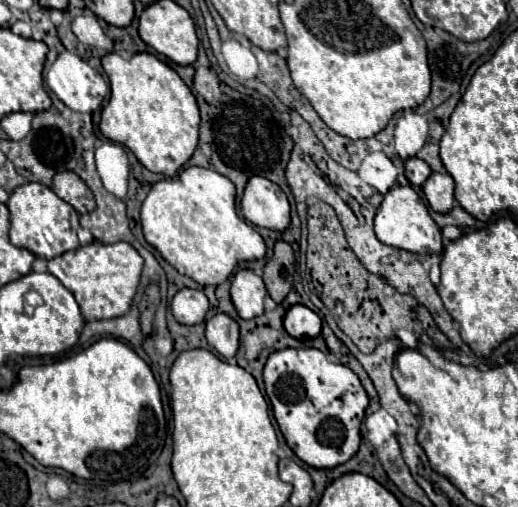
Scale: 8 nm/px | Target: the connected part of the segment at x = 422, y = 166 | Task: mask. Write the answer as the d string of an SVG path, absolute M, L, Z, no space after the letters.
M418 157L408 159L406 165L404 165L404 175L406 175L406 179L408 179L412 185L416 185L416 187L420 187L420 185L430 177L430 173L432 173L432 169L430 169L422 159L418 159Z

